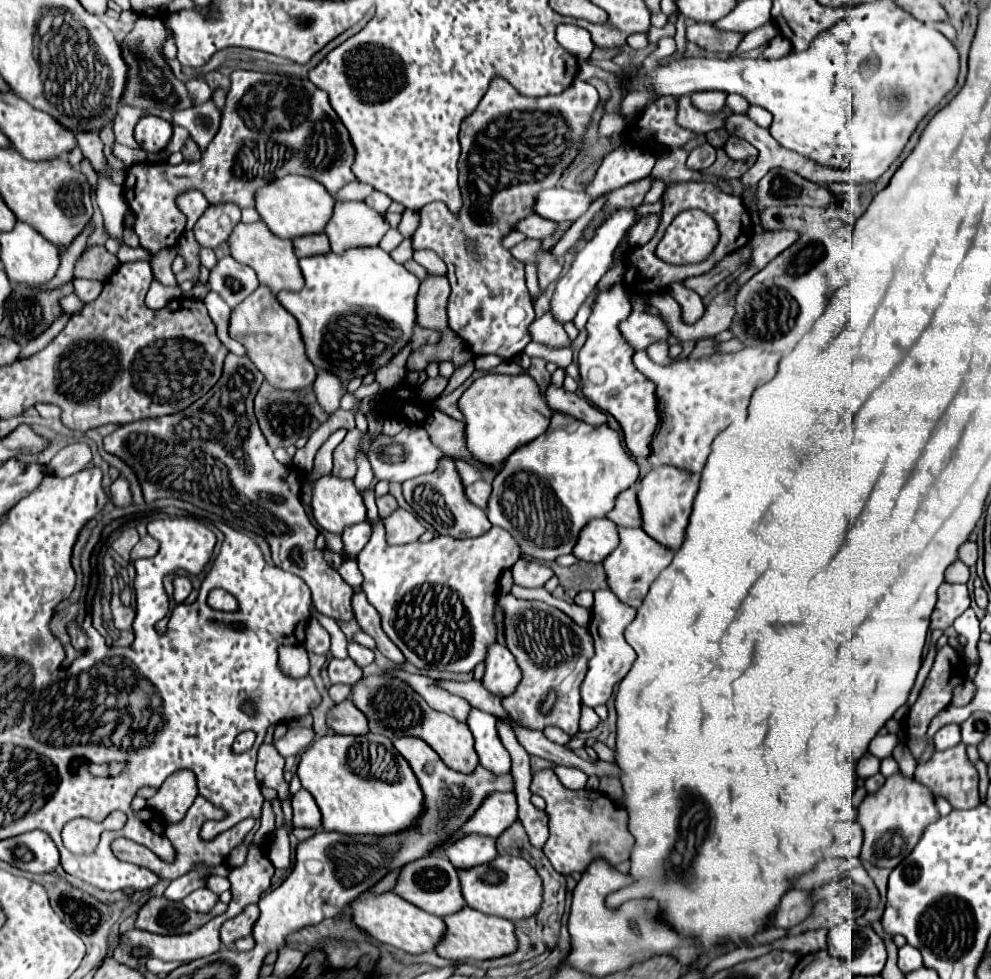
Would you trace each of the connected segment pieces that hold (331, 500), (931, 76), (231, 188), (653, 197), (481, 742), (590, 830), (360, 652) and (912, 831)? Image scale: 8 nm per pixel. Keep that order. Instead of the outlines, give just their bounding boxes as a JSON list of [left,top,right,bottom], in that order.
[[302,473,366,535],[622,1,958,183],[124,69,356,255],[644,178,666,203],[466,709,510,773],[530,769,634,875],[348,641,374,667],[858,771,940,869]]

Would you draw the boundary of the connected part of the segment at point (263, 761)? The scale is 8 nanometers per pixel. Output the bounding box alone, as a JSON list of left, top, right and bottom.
[256,743,288,801]

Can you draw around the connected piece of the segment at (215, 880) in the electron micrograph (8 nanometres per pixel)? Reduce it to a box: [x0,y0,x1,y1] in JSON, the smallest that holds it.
[206,875,230,895]

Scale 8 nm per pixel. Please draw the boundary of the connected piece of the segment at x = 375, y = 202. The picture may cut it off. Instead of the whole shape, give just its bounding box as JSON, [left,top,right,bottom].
[364,191,392,215]

